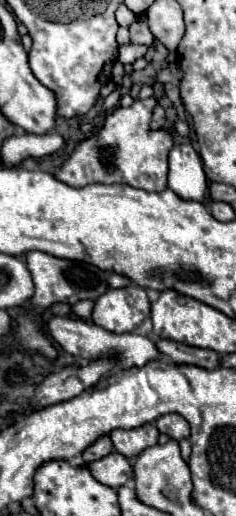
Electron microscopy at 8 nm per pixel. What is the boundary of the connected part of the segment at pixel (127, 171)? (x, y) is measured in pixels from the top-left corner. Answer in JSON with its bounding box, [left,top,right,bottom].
[58,96,172,192]

